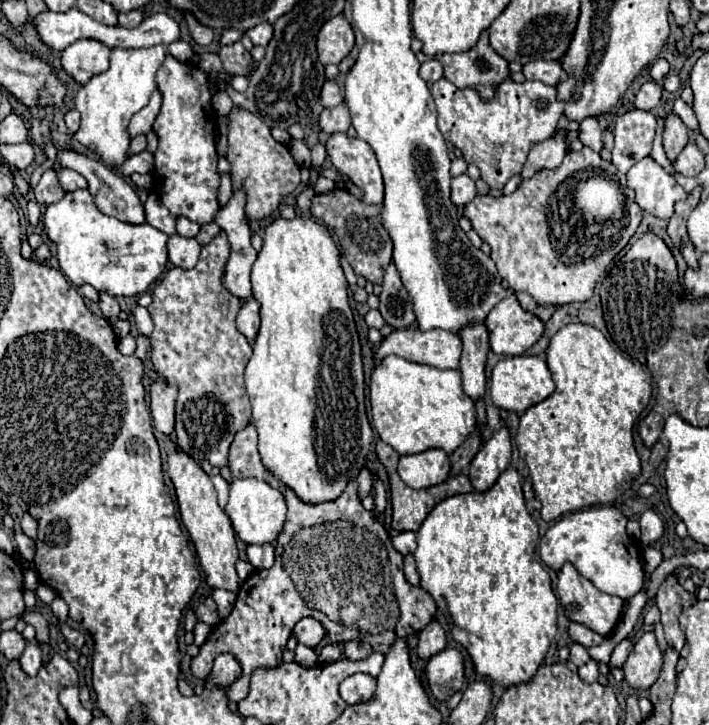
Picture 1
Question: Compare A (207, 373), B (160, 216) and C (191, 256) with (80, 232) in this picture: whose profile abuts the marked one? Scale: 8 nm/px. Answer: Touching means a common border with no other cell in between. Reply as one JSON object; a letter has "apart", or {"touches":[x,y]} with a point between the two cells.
{"A":{"touches":[157,280]},"B":{"touches":[156,228]},"C":{"touches":[166,248]}}

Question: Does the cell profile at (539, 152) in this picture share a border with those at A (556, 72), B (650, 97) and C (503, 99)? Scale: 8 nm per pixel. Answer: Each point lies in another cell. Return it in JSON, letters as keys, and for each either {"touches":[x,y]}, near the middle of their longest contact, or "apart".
{"A":"apart","B":"apart","C":{"touches":[529,152]}}

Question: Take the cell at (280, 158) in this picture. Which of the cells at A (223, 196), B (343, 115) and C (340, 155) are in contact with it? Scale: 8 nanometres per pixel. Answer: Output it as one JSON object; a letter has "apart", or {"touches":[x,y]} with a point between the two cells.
{"A":{"touches":[230,182]},"B":"apart","C":"apart"}

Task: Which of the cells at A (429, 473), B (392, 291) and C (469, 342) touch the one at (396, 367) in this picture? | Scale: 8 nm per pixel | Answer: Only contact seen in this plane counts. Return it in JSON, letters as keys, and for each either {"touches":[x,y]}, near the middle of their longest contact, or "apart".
{"A":{"touches":[427,450]},"B":"apart","C":{"touches":[462,387]}}

